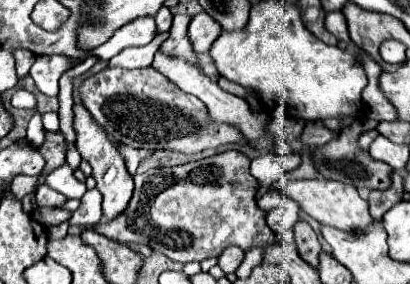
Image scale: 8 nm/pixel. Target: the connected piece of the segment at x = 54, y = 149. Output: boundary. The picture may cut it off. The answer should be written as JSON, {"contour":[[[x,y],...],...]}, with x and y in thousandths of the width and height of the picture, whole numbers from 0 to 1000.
{"contour":[[[110,458],[110,500],[100,507],[95,535],[105,542],[105,556],[110,556],[110,570],[115,570],[100,613],[115,620],[115,613],[129,606],[134,592],[154,585],[154,577],[159,577],[159,542],[163,542],[163,500],[159,500],[154,465],[149,465],[149,458],[139,458],[139,465]]]}

